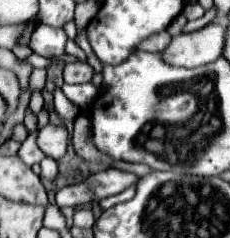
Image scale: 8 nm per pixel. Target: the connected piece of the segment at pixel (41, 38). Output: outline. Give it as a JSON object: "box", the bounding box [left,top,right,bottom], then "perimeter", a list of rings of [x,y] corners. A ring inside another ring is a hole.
{"box":[29,23,67,59],"perimeter":[[[41,23],[37,31],[33,31],[29,47],[35,53],[51,59],[51,57],[65,55],[65,43],[67,43],[67,33],[63,27],[51,27]]]}

